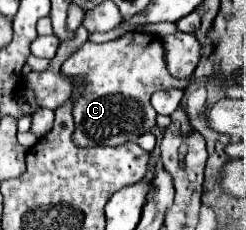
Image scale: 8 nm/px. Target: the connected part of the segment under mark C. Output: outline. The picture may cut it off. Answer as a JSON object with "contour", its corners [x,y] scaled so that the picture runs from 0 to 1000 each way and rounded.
{"contour":[[[516,143],[411,196],[354,178],[248,283],[248,326],[289,361],[346,361],[297,448],[297,613],[329,639],[467,639],[516,613],[549,613],[630,543],[638,491],[606,448],[614,413],[646,387],[752,387],[768,370],[768,352],[711,343],[679,309],[654,170],[598,143]]]}

